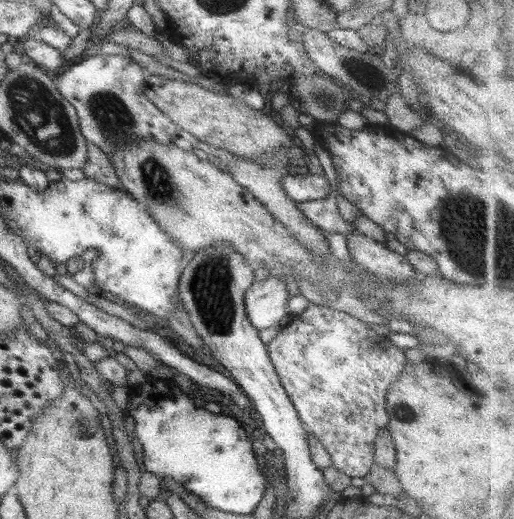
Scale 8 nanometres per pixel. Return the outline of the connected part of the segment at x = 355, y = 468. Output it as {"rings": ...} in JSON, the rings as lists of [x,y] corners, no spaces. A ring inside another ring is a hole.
{"rings":[[[310,303],[310,305],[301,314],[292,316],[287,325],[281,328],[279,334],[275,338],[271,339],[271,342],[267,344],[269,358],[275,367],[276,373],[280,378],[283,388],[286,390],[288,397],[294,404],[299,418],[304,422],[304,426],[307,431],[310,432],[315,438],[318,438],[325,447],[325,450],[331,455],[332,466],[351,476],[351,478],[364,478],[364,476],[374,466],[374,444],[378,434],[382,428],[386,428],[389,422],[389,413],[385,406],[385,397],[387,394],[388,386],[395,382],[396,378],[405,370],[406,362],[408,361],[403,351],[395,346],[385,335],[379,335],[370,325],[345,313],[343,311],[337,311],[332,306],[316,305]]]}

